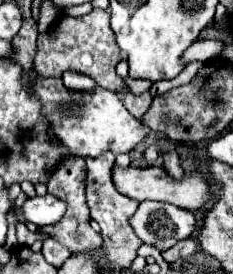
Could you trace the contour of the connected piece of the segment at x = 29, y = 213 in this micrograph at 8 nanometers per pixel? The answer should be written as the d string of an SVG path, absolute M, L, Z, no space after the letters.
M53 194L29 198L23 206L23 216L27 218L27 222L37 224L39 228L47 224L57 224L63 214L65 214L65 202L57 200L57 196Z

